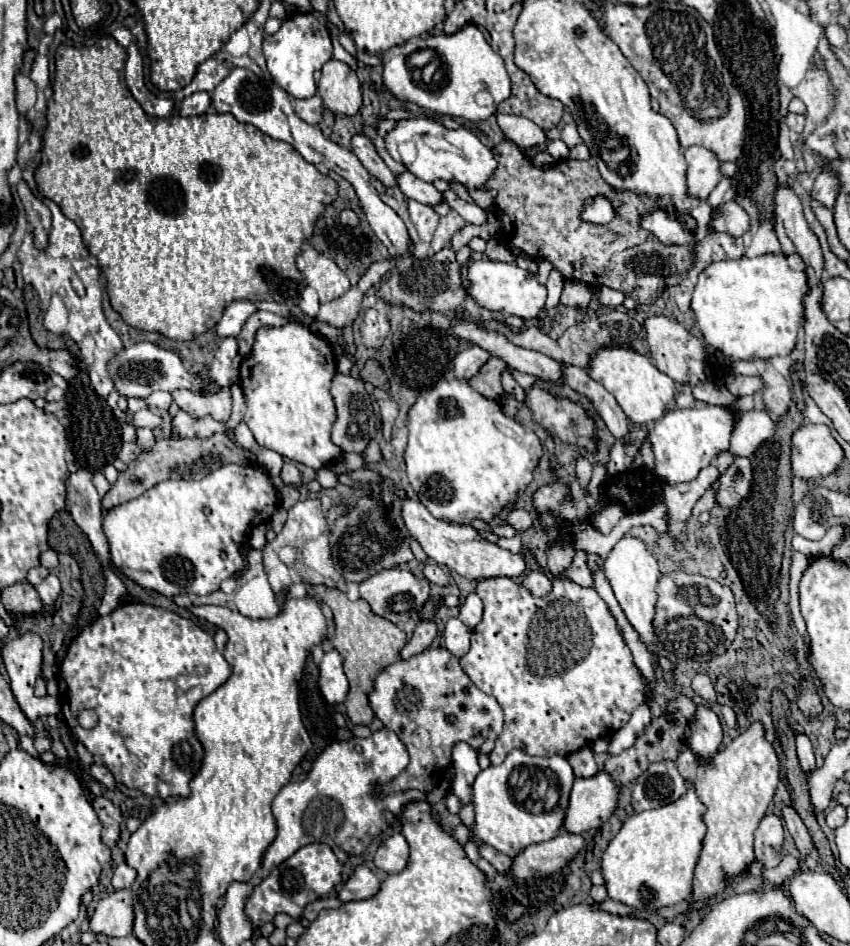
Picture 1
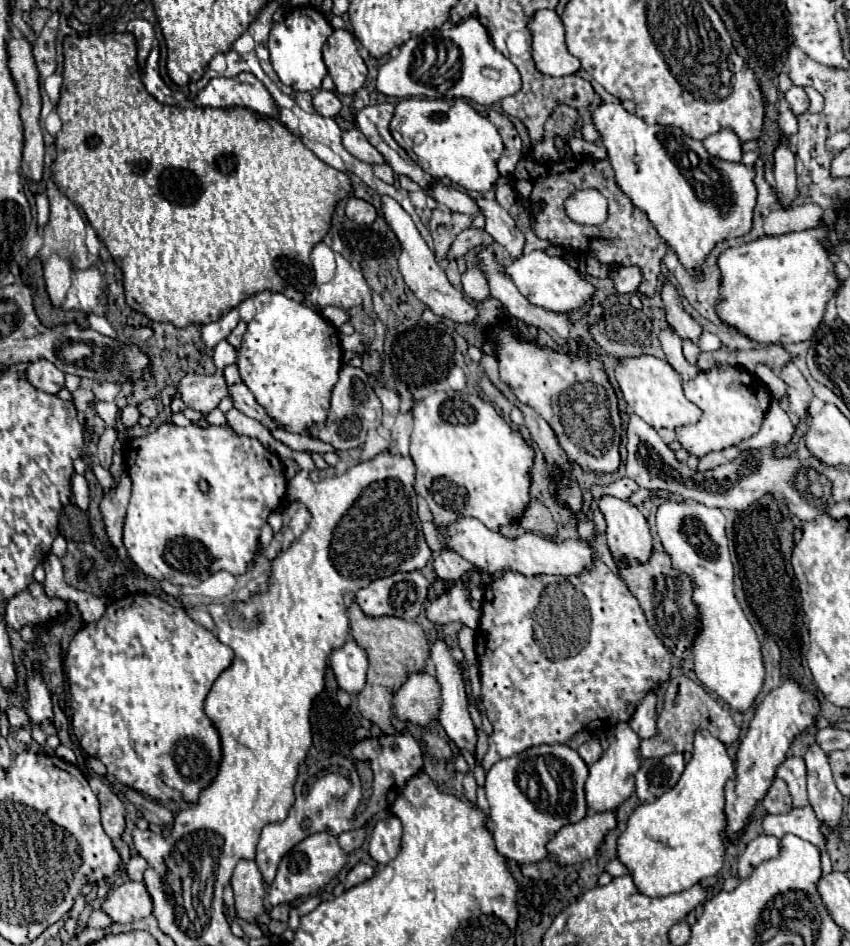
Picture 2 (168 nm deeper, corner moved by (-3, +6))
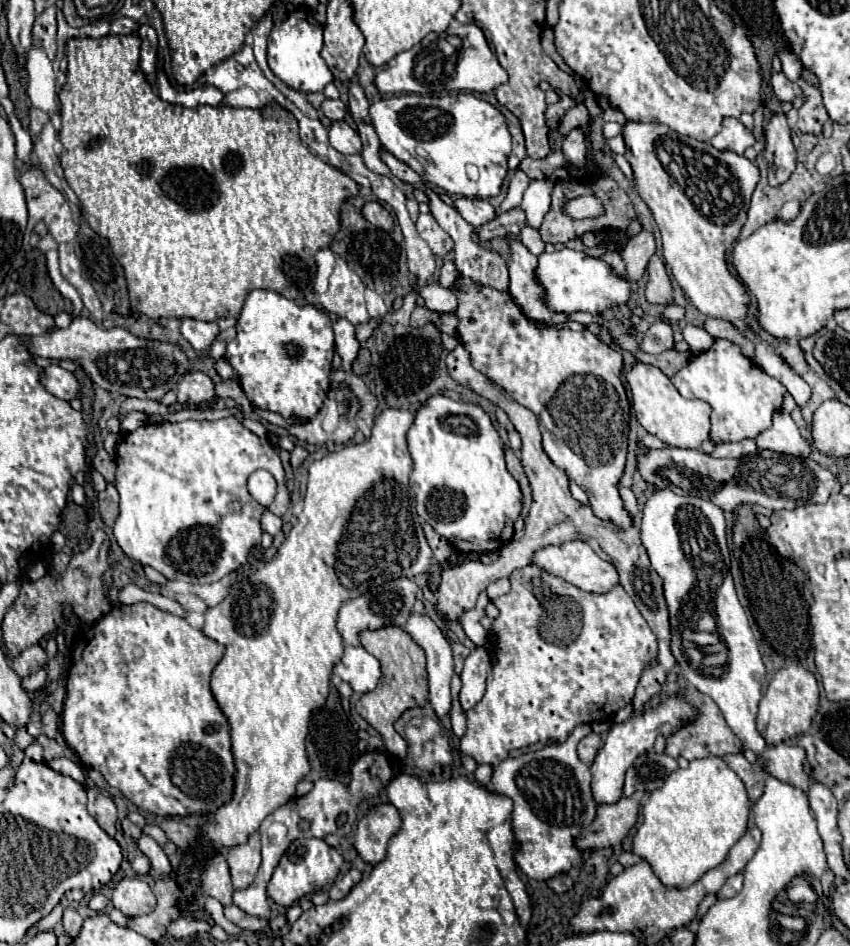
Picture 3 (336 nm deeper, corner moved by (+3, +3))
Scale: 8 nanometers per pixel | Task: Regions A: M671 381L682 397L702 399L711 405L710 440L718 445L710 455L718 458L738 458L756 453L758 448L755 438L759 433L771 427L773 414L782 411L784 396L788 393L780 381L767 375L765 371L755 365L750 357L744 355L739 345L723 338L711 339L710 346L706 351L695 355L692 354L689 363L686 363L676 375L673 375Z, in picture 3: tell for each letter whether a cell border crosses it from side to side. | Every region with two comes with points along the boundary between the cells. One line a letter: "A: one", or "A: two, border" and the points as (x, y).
A: two, border (754, 438), (748, 437), (718, 444)

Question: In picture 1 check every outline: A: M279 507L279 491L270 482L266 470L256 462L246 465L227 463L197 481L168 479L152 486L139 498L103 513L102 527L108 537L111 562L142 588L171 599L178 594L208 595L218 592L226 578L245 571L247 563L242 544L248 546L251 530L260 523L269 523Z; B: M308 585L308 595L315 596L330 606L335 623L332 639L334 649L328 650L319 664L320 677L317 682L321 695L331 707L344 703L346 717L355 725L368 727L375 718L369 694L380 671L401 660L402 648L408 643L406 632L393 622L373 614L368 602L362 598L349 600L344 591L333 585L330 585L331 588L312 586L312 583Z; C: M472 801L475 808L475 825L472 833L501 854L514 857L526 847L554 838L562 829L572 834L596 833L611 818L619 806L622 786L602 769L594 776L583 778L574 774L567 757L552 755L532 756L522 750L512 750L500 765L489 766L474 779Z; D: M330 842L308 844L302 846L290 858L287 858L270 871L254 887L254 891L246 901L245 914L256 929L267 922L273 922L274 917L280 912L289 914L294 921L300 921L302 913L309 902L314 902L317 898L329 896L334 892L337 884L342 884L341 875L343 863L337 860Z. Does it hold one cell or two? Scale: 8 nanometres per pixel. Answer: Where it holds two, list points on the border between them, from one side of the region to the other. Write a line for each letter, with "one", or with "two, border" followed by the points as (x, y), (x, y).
A: one
B: two, border (334, 649), (342, 656), (343, 670), (349, 685), (347, 696), (342, 702)
C: two, border (576, 776), (569, 794), (567, 810), (564, 814), (562, 825), (563, 828)
D: one

